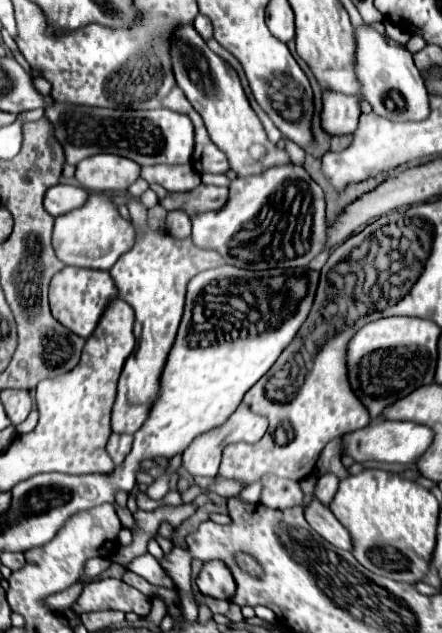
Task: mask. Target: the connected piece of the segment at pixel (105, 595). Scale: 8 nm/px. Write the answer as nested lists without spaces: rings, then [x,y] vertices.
[[[103,579],[87,583],[71,609],[77,615],[89,611],[119,609],[125,613],[133,611],[141,617],[147,617],[151,611],[151,599],[121,579]]]

